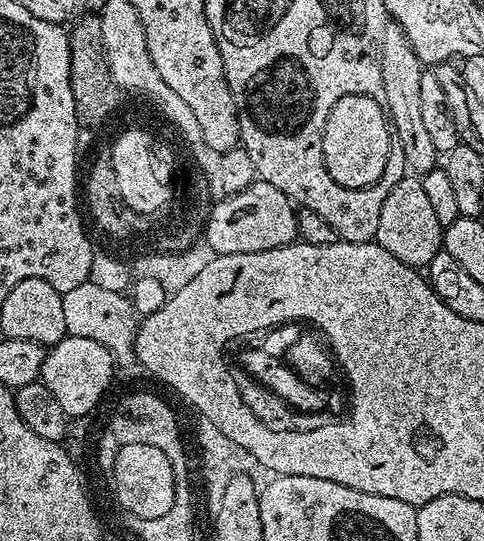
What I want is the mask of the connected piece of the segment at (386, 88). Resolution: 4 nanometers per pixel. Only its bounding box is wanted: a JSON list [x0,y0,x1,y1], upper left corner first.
[381,20,441,175]

